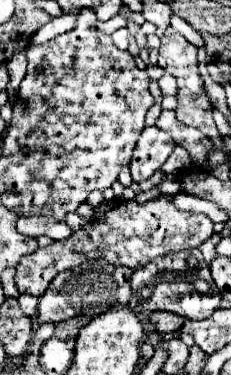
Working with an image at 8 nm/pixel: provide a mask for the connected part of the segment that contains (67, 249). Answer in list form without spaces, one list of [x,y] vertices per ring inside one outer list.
[[[158,197],[144,205],[140,205],[136,200],[119,201],[106,215],[92,221],[84,229],[74,231],[66,241],[56,241],[54,245],[38,249],[36,253],[20,259],[16,267],[16,285],[20,293],[40,297],[60,271],[94,259],[104,259],[112,265],[140,269],[160,255],[200,247],[214,233],[212,227],[214,223],[206,215],[180,211],[174,207],[170,197]]]

